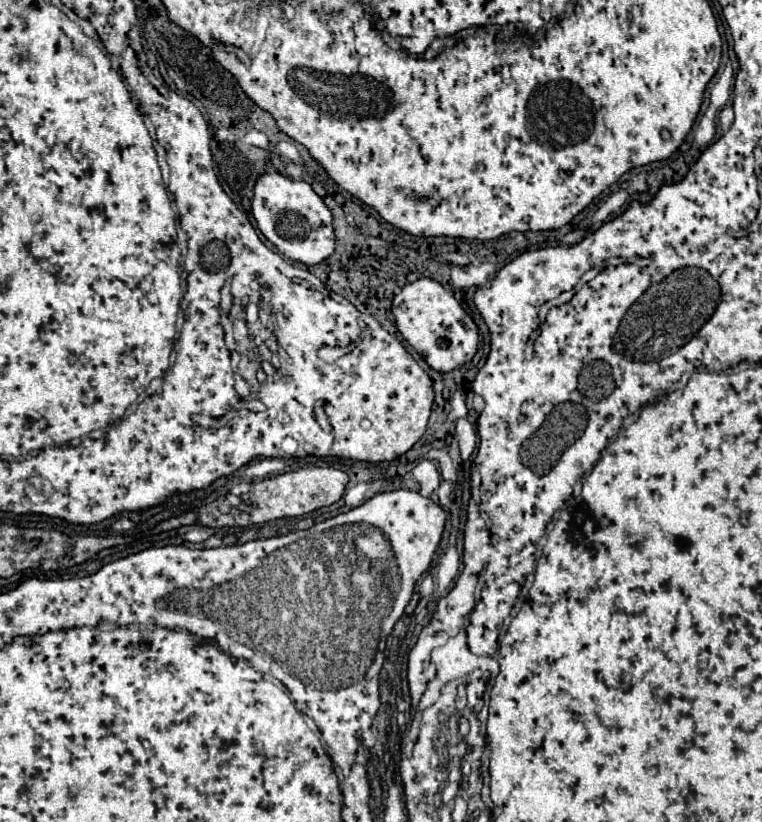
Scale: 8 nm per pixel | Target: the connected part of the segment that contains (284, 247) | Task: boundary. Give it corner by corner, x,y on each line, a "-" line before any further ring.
266,173
256,181
252,215
262,235
288,259
316,265
334,253
332,213
314,189
304,181
288,179
280,173

